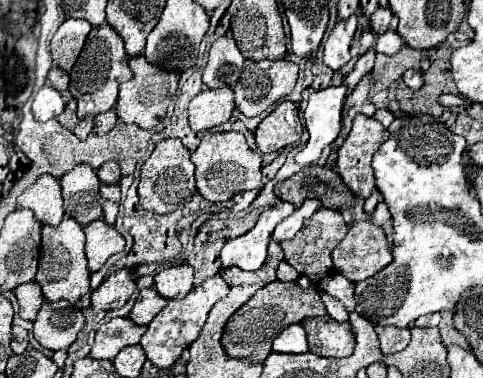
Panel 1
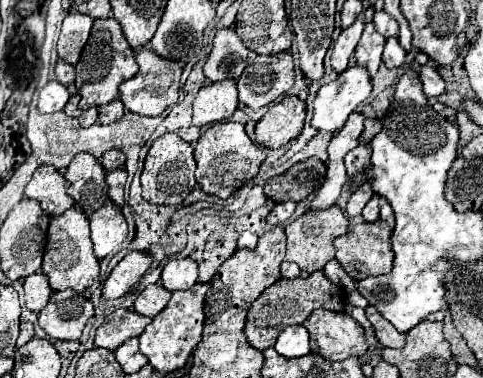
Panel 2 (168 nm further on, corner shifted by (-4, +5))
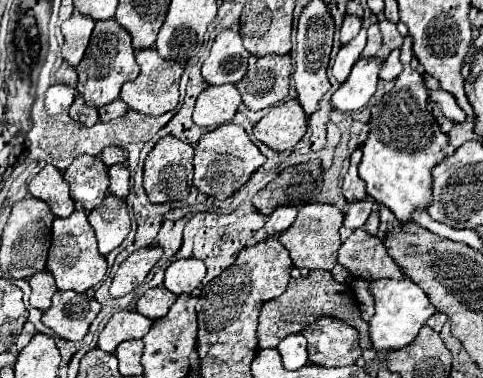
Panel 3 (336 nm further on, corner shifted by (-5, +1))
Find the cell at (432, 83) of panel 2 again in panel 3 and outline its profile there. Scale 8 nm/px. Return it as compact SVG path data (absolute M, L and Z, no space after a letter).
M439 89L439 91L431 91L429 95L431 95L433 103L441 109L441 113L443 113L445 119L449 119L449 121L453 121L453 123L463 123L463 121L467 119L467 115L465 115L463 109L457 105L457 101L455 101L455 97L453 97L451 93Z

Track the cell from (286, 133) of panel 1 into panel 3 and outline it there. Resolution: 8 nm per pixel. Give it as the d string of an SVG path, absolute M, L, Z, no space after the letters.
M297 99L271 107L269 113L253 127L253 135L273 151L287 151L295 147L305 131L307 115L303 113L303 107L297 103Z

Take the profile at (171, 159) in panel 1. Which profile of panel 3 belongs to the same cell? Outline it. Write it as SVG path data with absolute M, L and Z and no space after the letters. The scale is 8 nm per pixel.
M163 137L157 141L153 151L145 159L145 175L143 187L151 203L167 203L167 201L185 201L189 189L193 185L193 147L183 143L177 137Z

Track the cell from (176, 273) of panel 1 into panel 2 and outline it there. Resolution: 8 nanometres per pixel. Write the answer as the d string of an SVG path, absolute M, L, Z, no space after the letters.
M190 257L170 259L162 269L162 285L168 291L186 291L198 281L198 263Z

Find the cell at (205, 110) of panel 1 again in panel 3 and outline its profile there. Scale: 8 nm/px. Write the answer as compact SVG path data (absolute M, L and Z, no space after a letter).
M235 85L207 87L197 97L193 121L199 127L219 127L233 119L239 105L241 105L241 95Z

